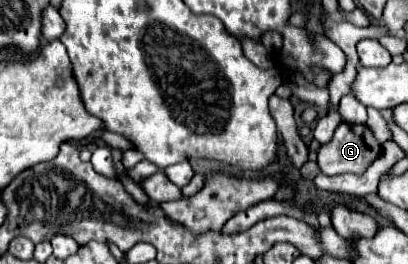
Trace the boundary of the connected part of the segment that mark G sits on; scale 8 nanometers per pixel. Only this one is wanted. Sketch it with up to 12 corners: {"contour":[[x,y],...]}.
{"contour":[[342,122],[318,150],[324,174],[362,174],[382,154],[366,124]]}

